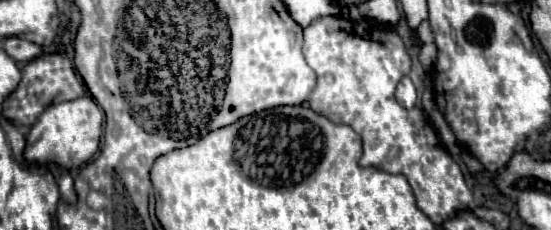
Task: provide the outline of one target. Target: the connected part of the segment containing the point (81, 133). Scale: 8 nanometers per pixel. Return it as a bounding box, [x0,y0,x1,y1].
[24,95,104,169]

